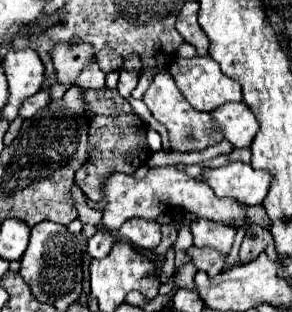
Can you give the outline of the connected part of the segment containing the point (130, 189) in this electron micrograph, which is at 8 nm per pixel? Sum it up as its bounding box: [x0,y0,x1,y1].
[100,170,246,232]

